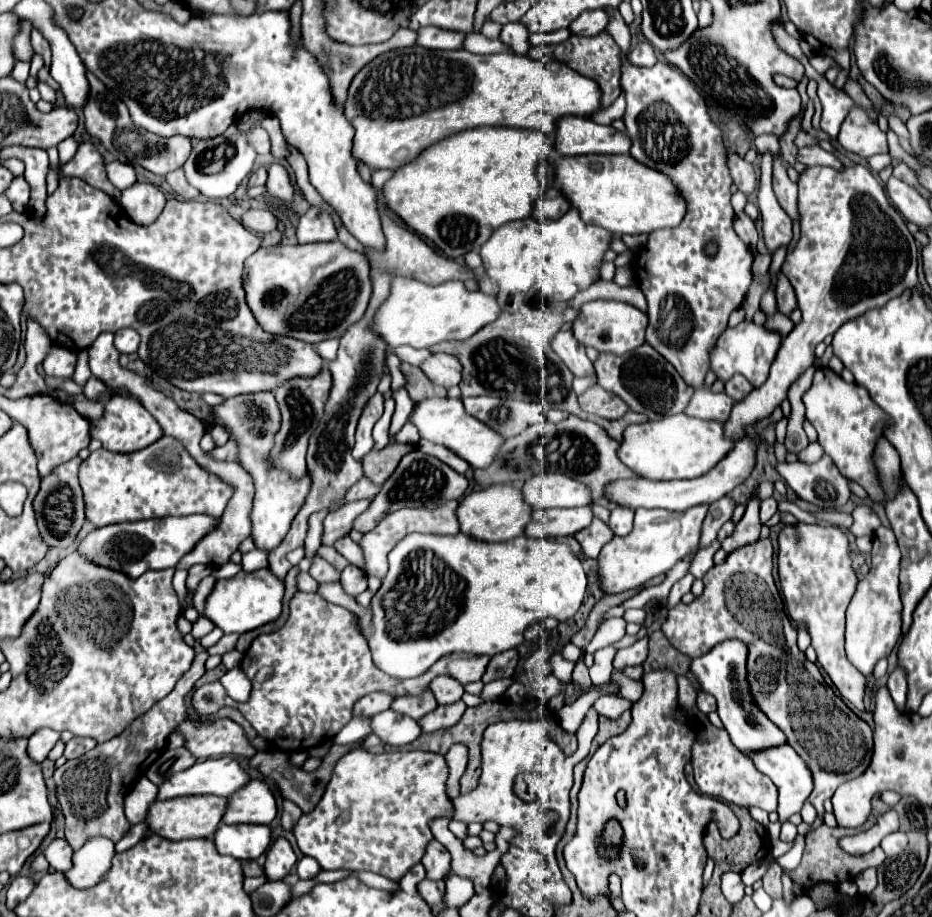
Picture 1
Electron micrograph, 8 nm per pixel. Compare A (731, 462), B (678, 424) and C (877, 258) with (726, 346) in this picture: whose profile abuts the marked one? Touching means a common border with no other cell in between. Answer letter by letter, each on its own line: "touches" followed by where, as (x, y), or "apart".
A: apart
B: apart
C: touches (771, 365)

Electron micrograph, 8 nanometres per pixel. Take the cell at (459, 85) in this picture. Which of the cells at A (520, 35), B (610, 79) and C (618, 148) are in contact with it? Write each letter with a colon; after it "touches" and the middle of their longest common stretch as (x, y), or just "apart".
A: touches (515, 53)
B: touches (580, 74)
C: touches (564, 117)

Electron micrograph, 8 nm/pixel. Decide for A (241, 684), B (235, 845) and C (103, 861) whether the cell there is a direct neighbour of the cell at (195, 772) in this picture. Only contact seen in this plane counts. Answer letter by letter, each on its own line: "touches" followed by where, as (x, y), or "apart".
A: apart
B: apart
C: apart

